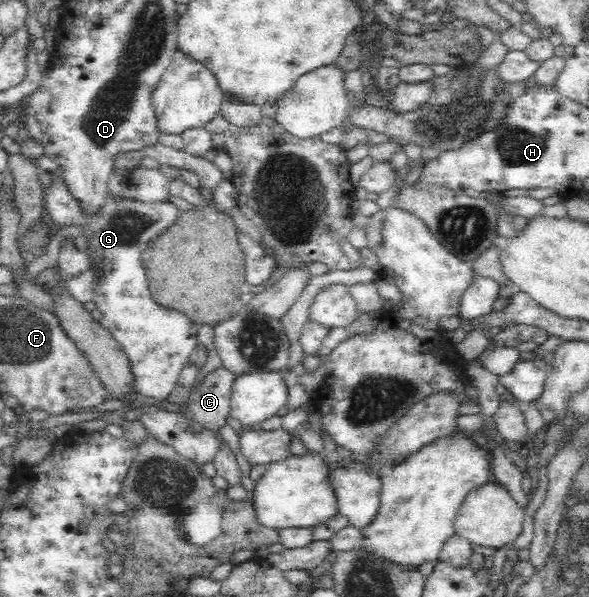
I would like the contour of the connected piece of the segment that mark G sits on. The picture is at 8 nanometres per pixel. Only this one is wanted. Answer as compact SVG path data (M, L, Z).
M54 173L44 192L45 217L49 224L59 228L77 226L87 242L89 270L66 279L66 290L77 301L95 302L103 316L100 324L109 330L128 358L134 391L155 399L166 399L177 386L180 371L189 362L191 351L198 342L200 326L178 310L153 300L141 256L147 242L177 218L179 208L169 200L143 202L121 196L116 191L106 192L101 206L91 213L83 209L81 201L73 197L69 189L63 176Z

